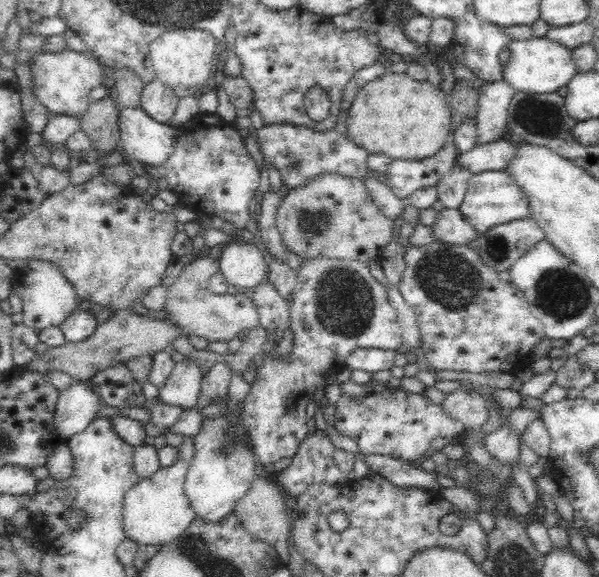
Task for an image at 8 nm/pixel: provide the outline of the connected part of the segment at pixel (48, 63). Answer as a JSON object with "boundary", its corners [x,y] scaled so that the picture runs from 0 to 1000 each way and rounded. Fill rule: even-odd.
{"boundary":[[[109,85],[102,90],[62,90],[50,106],[52,132],[55,133],[55,158],[65,168],[65,175],[78,191],[92,198],[122,198],[134,205],[137,194],[145,187],[150,179],[147,165],[152,156],[162,149],[170,147],[169,130],[172,114],[165,106],[144,90],[132,90],[119,85]]]}

